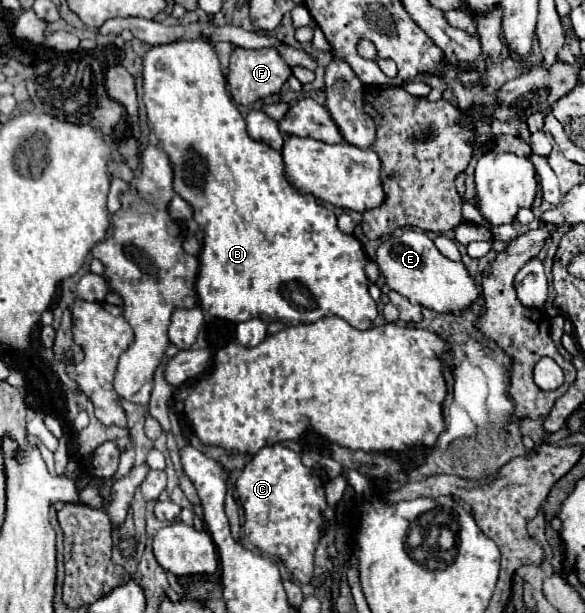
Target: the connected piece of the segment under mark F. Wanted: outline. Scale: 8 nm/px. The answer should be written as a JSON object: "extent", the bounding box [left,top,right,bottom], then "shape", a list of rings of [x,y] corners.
{"extent":[227,48,291,106],"shape":[[[235,48],[229,62],[227,82],[231,98],[241,106],[251,106],[253,102],[271,96],[281,90],[283,82],[289,78],[291,68],[283,62],[279,52],[275,48],[261,48],[261,50],[247,50],[247,48]]]}

